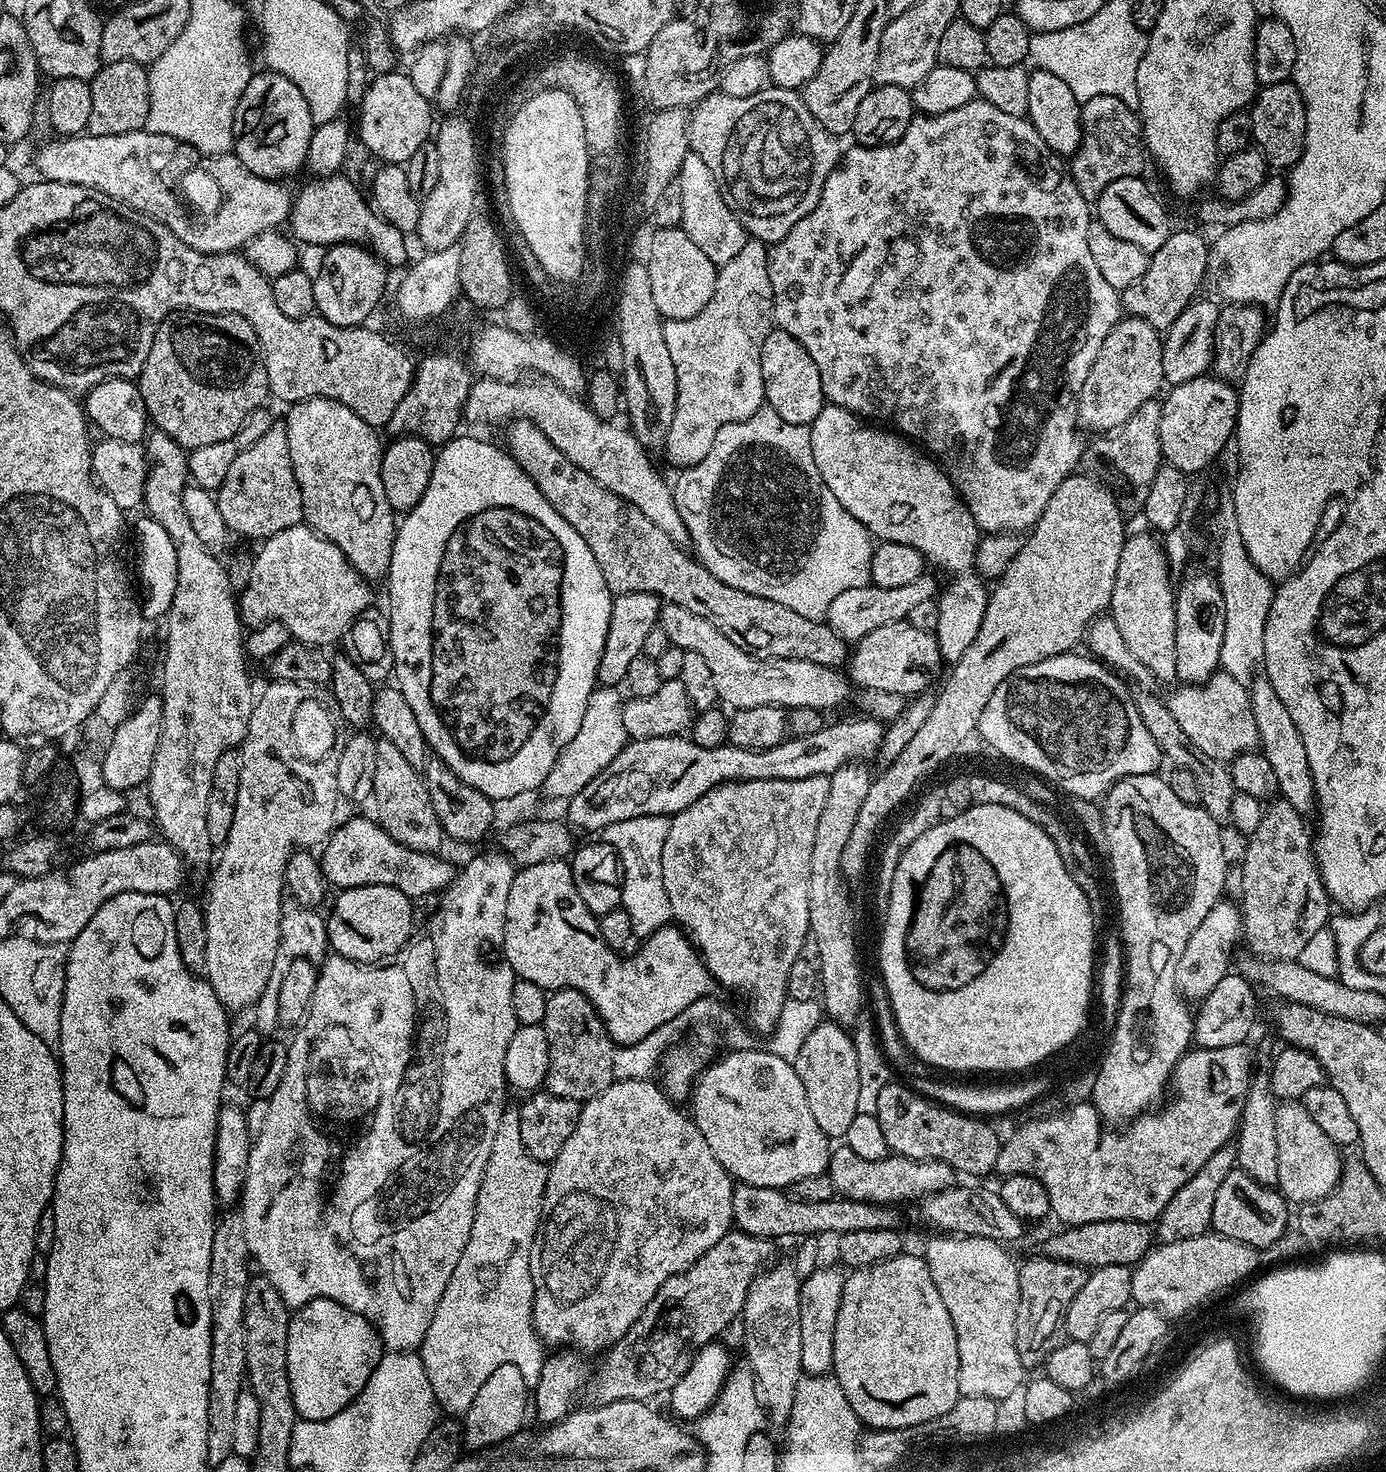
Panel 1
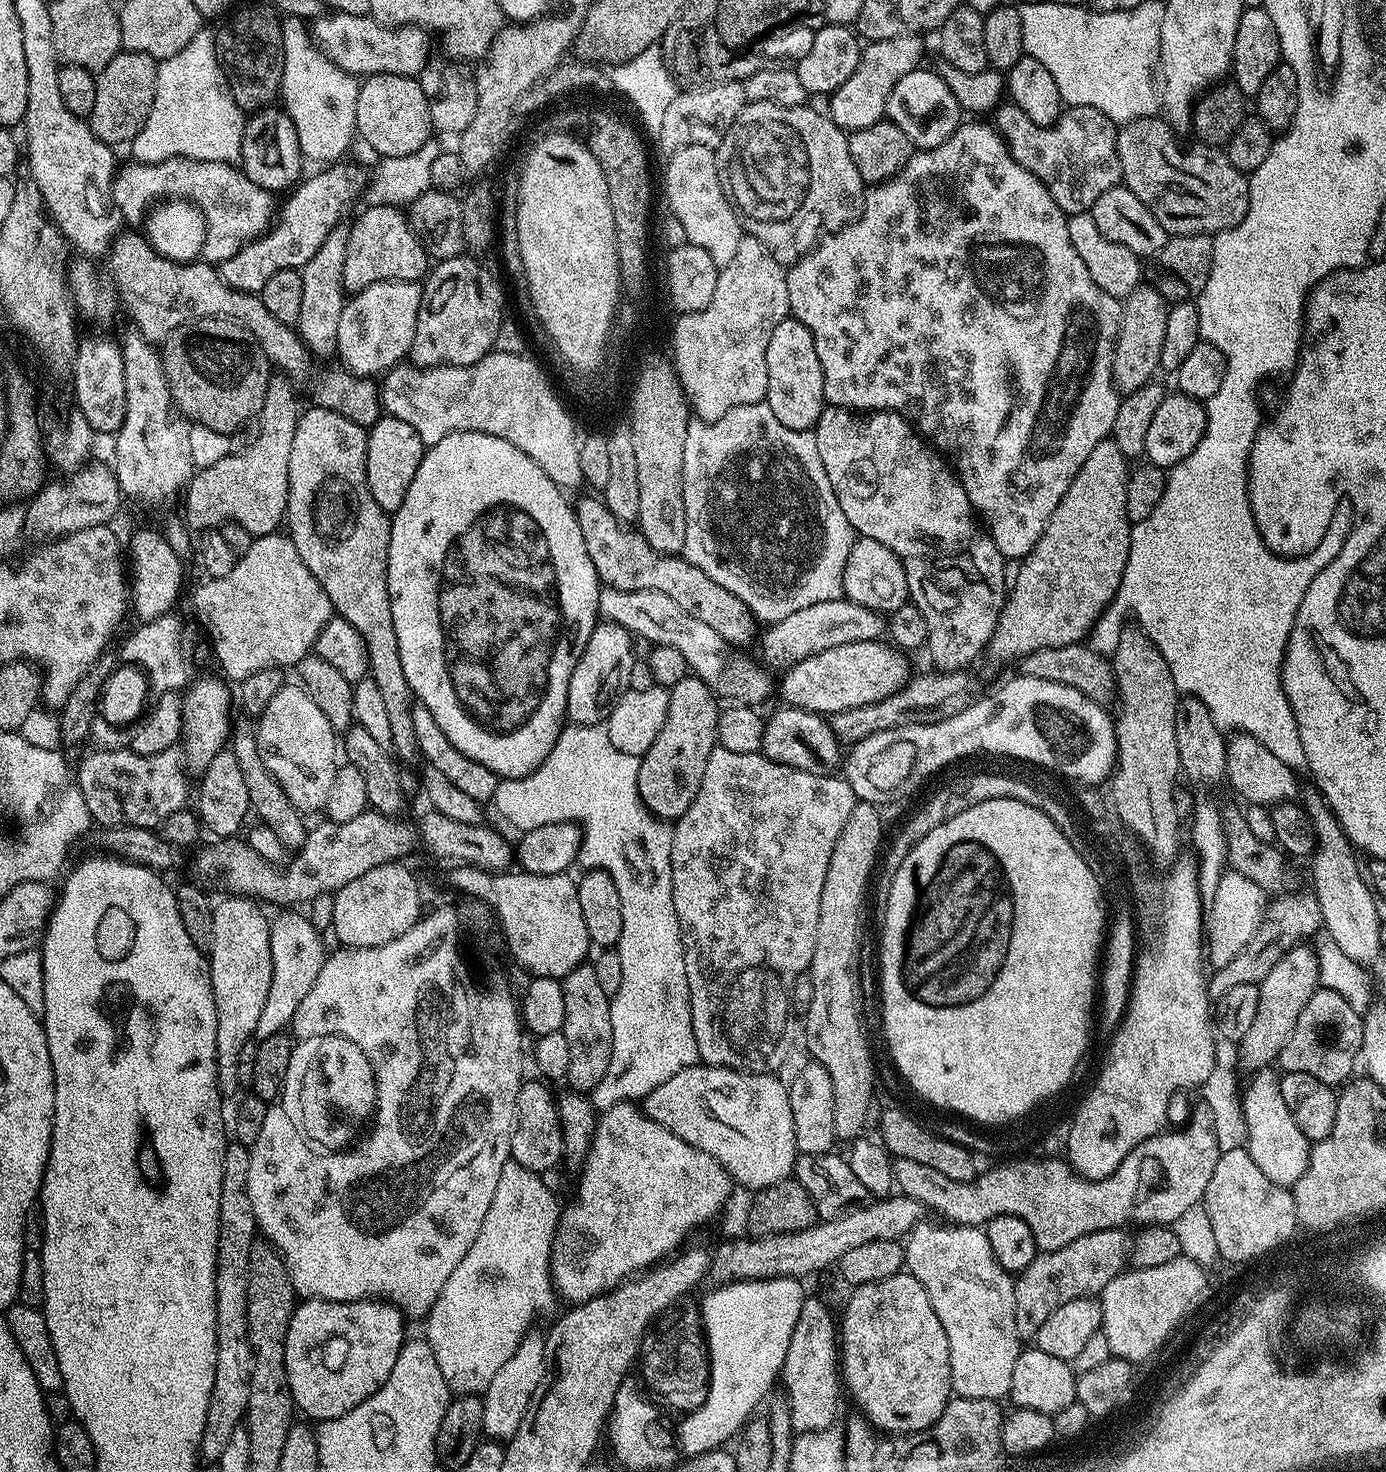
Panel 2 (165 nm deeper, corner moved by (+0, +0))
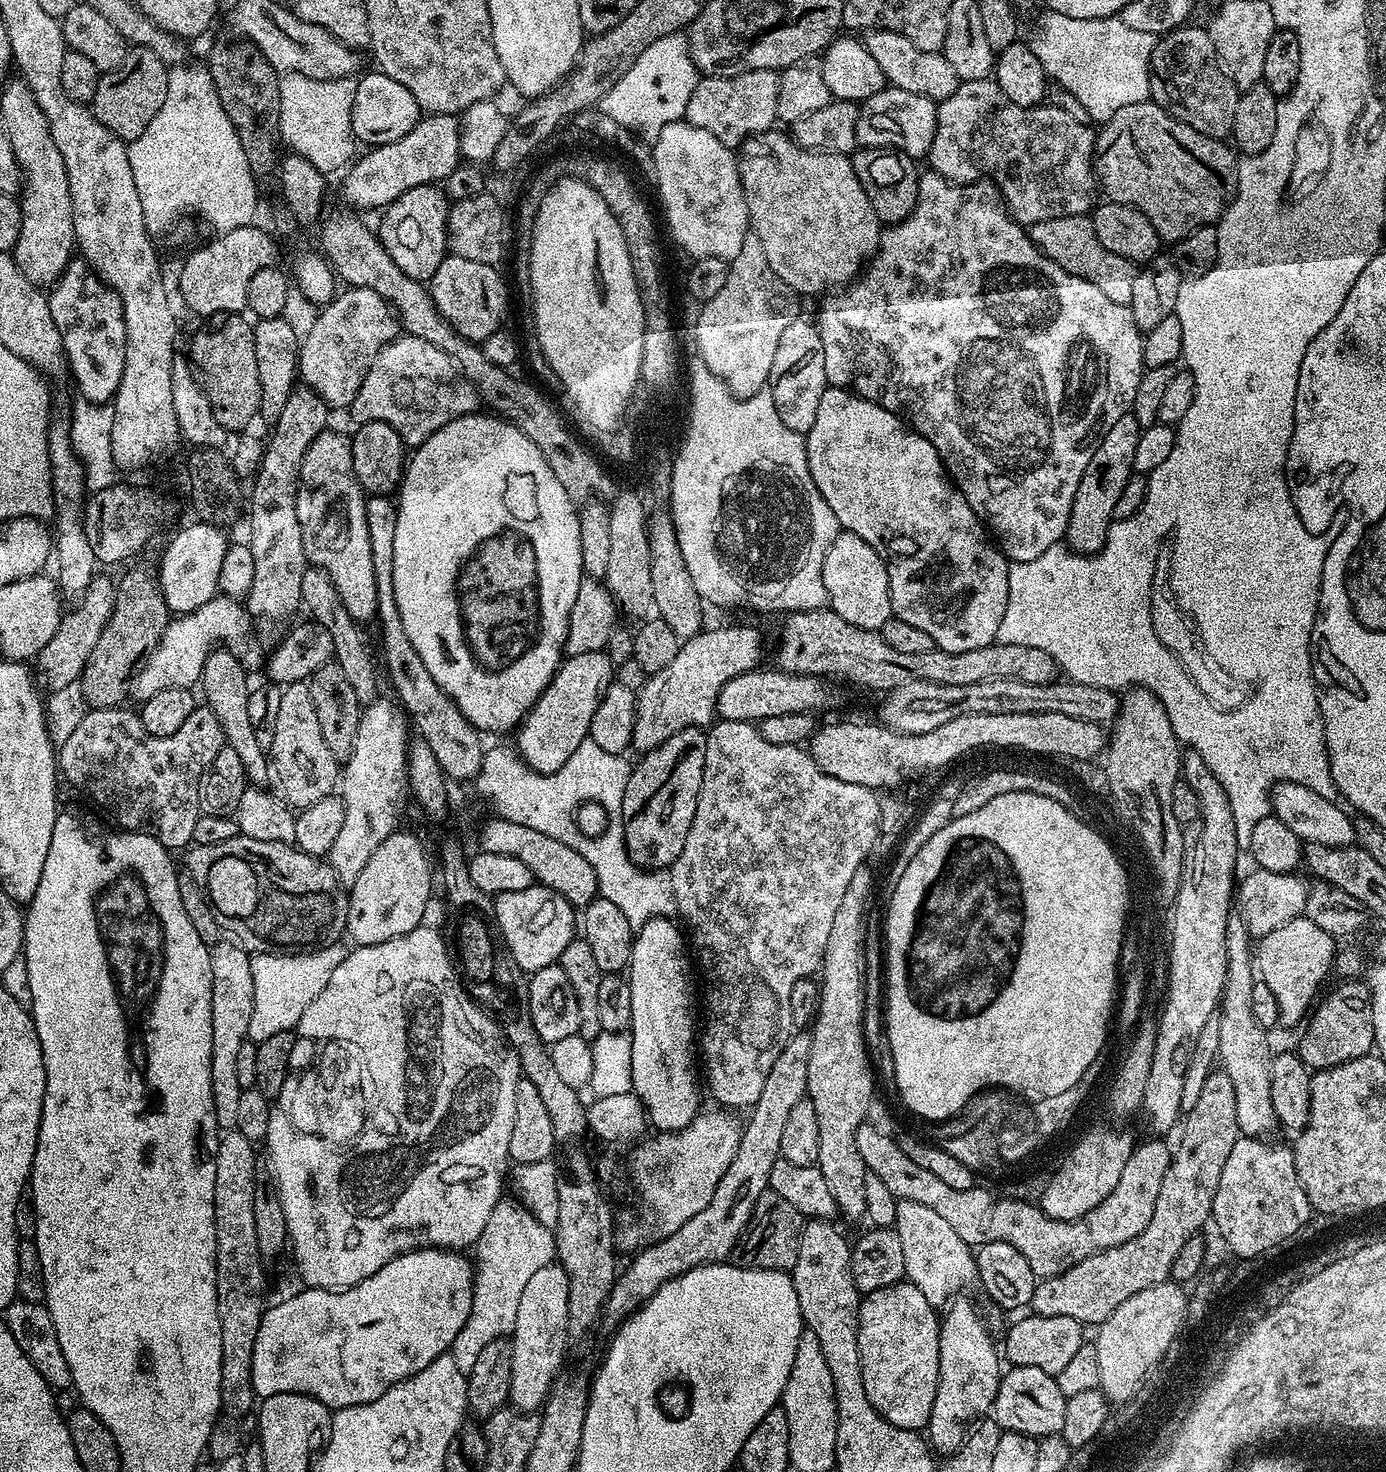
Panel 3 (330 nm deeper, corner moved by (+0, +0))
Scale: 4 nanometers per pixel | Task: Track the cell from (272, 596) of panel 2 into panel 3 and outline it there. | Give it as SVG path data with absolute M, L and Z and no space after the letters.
M219 594L206 602L206 606L198 606L198 610L169 619L158 646L132 677L131 699L143 702L154 698L158 690L192 688L200 679L206 658L217 646L233 652L249 670L255 670L259 664L261 667L265 663L266 652L260 649L260 640L252 625L254 620L239 599Z

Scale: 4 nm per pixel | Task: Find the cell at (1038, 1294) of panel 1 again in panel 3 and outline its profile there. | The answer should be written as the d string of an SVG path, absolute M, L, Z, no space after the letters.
M1213 1070L1202 1086L1202 1094L1194 1110L1190 1110L1183 1117L1184 1133L1181 1134L1176 1148L1174 1144L1172 1161L1158 1190L1154 1214L1146 1230L1142 1230L1142 1234L1130 1238L1128 1242L1122 1242L1120 1246L1110 1246L1106 1250L1090 1254L1090 1258L1082 1258L1078 1266L1070 1266L1070 1270L1062 1274L1043 1277L1037 1283L1030 1305L1035 1315L1055 1316L1058 1313L1062 1318L1074 1318L1085 1326L1098 1326L1103 1320L1110 1318L1110 1314L1114 1314L1114 1310L1118 1310L1118 1306L1122 1306L1126 1298L1134 1298L1134 1294L1155 1284L1163 1284L1171 1277L1174 1258L1178 1258L1182 1246L1186 1246L1186 1242L1190 1242L1190 1238L1201 1231L1200 1227L1203 1229L1209 1223L1214 1194L1218 1194L1218 1182L1222 1178L1222 1166L1226 1166L1226 1158L1230 1158L1230 1150L1234 1150L1234 1142L1242 1134L1238 1126L1238 1109L1234 1102L1234 1085L1230 1078L1222 1070Z

